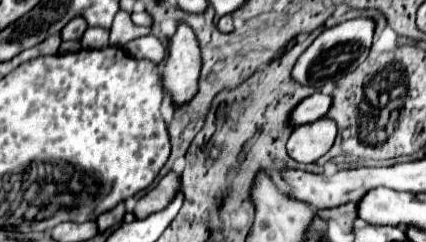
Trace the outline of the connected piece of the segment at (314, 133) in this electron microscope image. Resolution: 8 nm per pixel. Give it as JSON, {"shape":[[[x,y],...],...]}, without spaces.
{"shape":[[[318,119],[308,125],[300,125],[288,139],[288,155],[298,163],[316,163],[334,143],[336,123],[332,119]]]}

